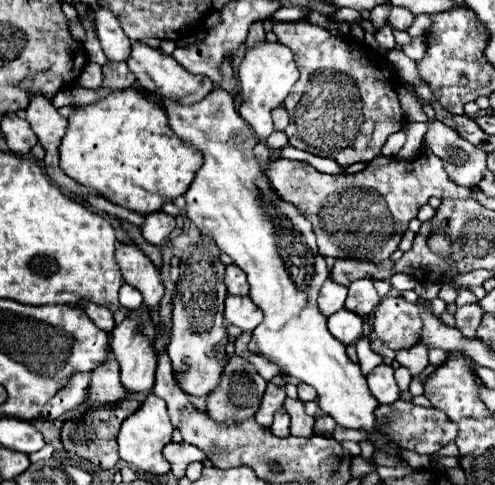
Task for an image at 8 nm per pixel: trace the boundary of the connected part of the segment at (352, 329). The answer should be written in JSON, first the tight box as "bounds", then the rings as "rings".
{"bounds":[328,310,362,344],"rings":[[[340,310],[328,318],[328,330],[342,344],[356,344],[362,338],[362,318],[348,310]]]}

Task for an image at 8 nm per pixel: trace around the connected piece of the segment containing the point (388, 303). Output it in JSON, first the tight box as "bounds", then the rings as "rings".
{"bounds":[374,296,422,350],"rings":[[[390,296],[384,298],[378,306],[378,310],[374,312],[374,334],[392,350],[406,350],[412,348],[414,344],[418,344],[420,340],[420,332],[422,332],[422,320],[418,314],[418,306],[420,304],[410,304],[406,302],[402,296]]]}

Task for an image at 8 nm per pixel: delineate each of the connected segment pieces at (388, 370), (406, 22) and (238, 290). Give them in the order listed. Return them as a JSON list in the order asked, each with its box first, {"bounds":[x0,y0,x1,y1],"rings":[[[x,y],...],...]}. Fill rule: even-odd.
[{"bounds":[368,364,400,404],"rings":[[[380,364],[376,366],[368,376],[368,388],[370,392],[374,394],[374,398],[380,402],[380,404],[392,404],[400,398],[400,390],[398,390],[398,384],[394,380],[394,370],[392,366],[388,364]]]},{"bounds":[388,6,414,32],"rings":[[[394,6],[392,12],[390,12],[390,18],[388,18],[388,20],[392,22],[394,28],[406,32],[406,30],[410,28],[410,24],[414,22],[414,16],[412,16],[406,8],[396,8],[396,6]]]},{"bounds":[226,266,248,296],"rings":[[[226,266],[226,288],[228,288],[228,294],[238,294],[238,296],[246,296],[248,294],[248,282],[246,282],[246,276],[244,272],[238,268],[238,266]]]}]

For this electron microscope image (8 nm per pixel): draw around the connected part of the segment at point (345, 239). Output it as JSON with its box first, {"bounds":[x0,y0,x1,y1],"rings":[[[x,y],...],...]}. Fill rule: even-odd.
{"bounds":[254,144,474,262],"rings":[[[256,144],[254,154],[262,160],[272,188],[294,204],[302,216],[312,222],[322,256],[358,258],[384,262],[398,248],[408,222],[418,208],[432,196],[436,198],[474,198],[472,188],[464,188],[448,180],[444,164],[428,148],[414,160],[378,156],[358,174],[324,174],[300,160],[270,160],[266,144]]]}

